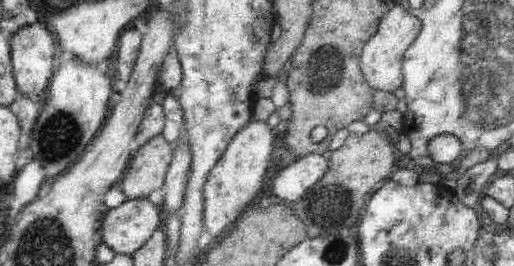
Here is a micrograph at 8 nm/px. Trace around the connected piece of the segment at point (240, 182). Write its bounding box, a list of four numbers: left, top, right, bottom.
[203,120,275,238]

